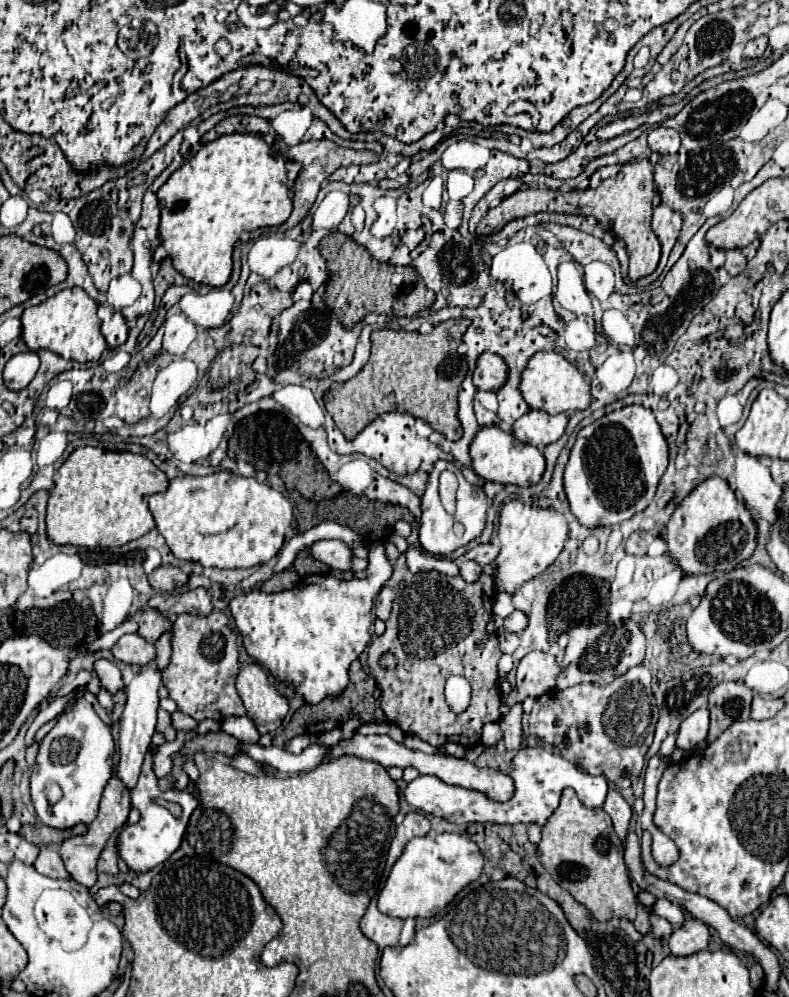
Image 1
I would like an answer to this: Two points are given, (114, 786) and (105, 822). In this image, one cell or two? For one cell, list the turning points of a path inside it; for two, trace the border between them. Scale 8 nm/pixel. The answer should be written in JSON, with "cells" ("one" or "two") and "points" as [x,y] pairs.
{"cells":"one","points":[[109,804]]}

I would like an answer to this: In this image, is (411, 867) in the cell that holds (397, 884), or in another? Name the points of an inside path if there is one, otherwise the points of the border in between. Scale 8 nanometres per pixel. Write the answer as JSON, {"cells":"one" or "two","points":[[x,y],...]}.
{"cells":"one","points":[[405,875]]}

